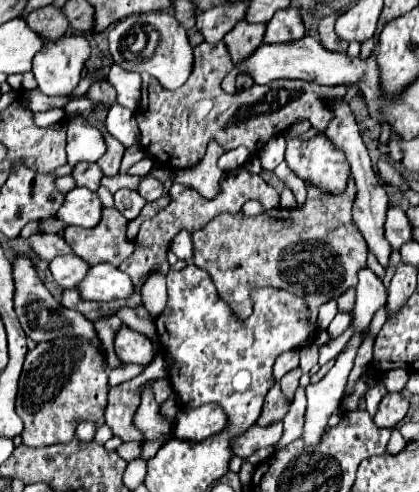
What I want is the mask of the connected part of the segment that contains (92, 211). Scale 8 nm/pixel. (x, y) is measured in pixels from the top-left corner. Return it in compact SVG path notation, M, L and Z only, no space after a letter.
M73 188L65 194L63 206L57 210L57 218L71 226L93 228L101 218L101 202L95 192L87 188Z

